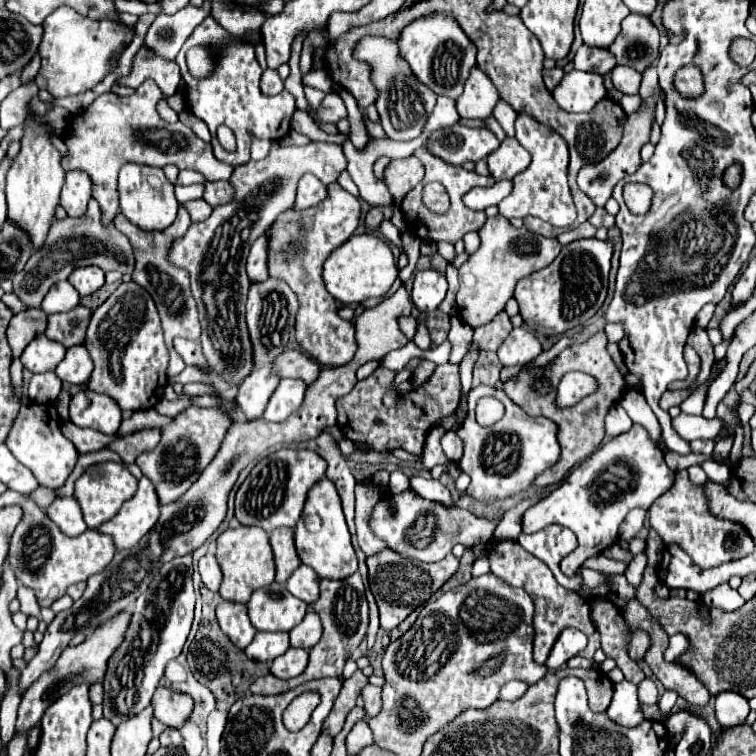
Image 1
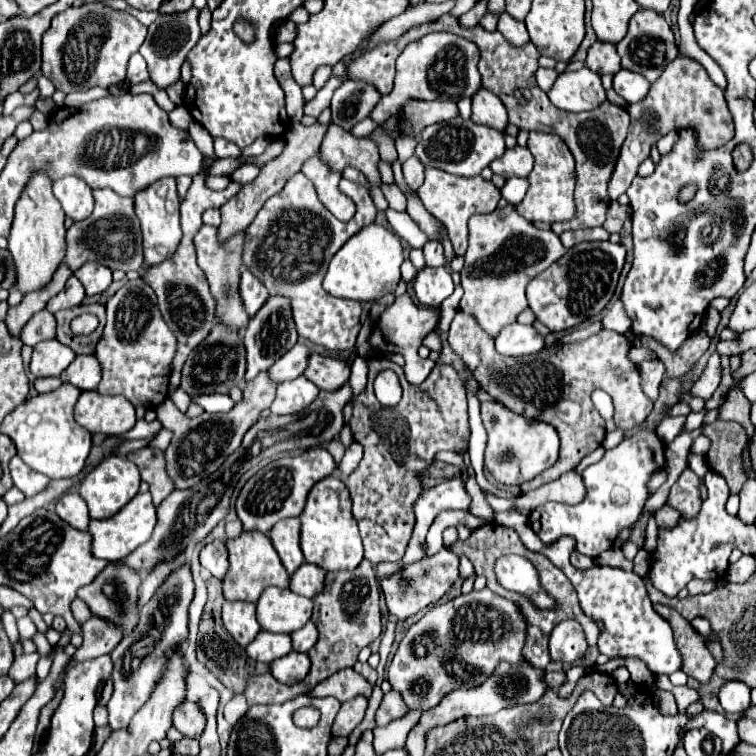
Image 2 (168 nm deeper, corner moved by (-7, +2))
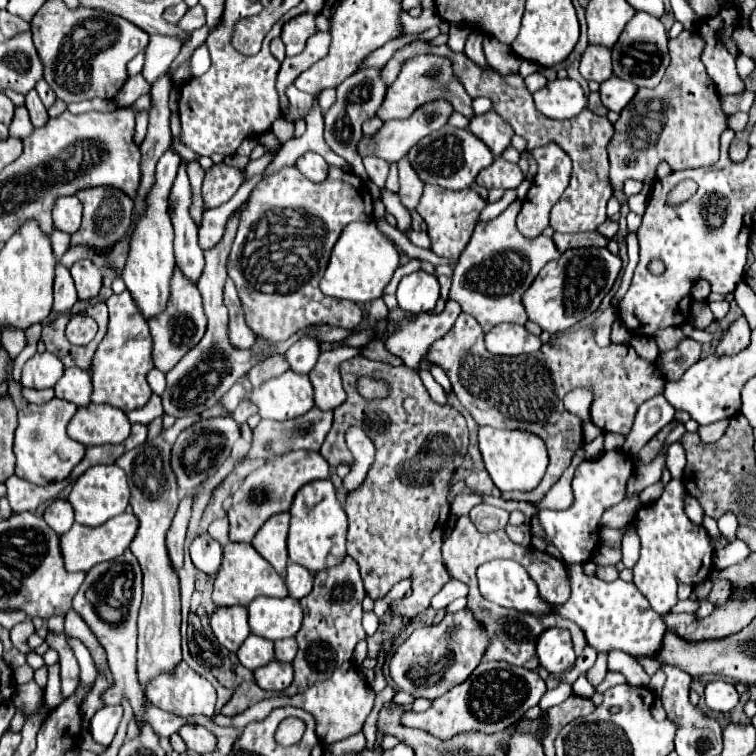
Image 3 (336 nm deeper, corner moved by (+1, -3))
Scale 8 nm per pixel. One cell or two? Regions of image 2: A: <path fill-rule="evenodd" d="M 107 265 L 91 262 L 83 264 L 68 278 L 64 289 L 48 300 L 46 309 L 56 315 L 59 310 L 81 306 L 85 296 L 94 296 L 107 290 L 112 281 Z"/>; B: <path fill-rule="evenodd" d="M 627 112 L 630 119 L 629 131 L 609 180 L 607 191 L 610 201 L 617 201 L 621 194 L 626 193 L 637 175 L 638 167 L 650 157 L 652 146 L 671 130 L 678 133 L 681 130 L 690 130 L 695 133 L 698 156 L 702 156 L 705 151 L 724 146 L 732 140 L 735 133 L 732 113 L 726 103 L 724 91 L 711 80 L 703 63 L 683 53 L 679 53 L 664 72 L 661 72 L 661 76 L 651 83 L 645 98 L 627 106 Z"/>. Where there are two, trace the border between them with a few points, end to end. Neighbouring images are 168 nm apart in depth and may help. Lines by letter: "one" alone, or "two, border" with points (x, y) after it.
A: two, border (72, 275), (82, 284), (85, 295)
B: one

